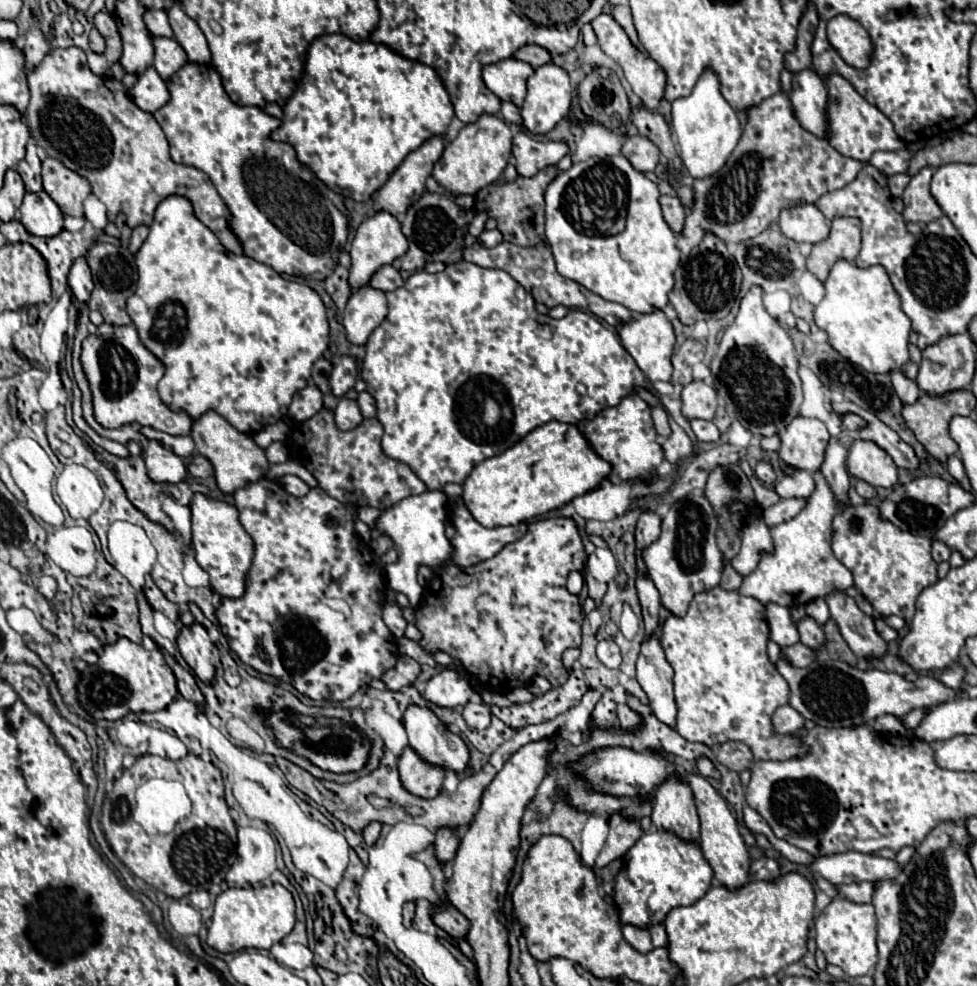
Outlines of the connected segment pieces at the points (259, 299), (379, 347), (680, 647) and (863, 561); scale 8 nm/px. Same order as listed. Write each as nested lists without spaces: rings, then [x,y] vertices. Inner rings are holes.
[[[168,196],[162,200],[156,208],[154,222],[150,226],[150,234],[144,240],[142,248],[136,254],[136,266],[138,266],[138,288],[136,292],[128,298],[128,314],[138,330],[138,336],[142,344],[164,364],[164,376],[158,382],[158,394],[162,402],[172,410],[172,412],[186,412],[192,420],[198,420],[198,416],[214,410],[222,418],[226,418],[238,432],[254,436],[262,428],[276,424],[284,412],[288,412],[290,400],[294,392],[300,392],[302,388],[308,386],[310,382],[310,372],[314,362],[324,354],[328,348],[328,322],[326,322],[326,308],[322,298],[306,284],[290,282],[284,280],[278,272],[274,272],[270,266],[260,264],[248,256],[236,256],[224,250],[224,246],[218,242],[214,232],[210,232],[196,216],[192,210],[192,204],[182,198],[182,196]]]
[[[464,260],[446,266],[444,272],[428,274],[424,270],[414,272],[402,288],[388,292],[388,316],[384,322],[372,332],[372,336],[366,342],[366,356],[362,360],[362,380],[366,382],[366,390],[374,396],[376,408],[378,408],[378,420],[384,426],[384,438],[382,438],[382,450],[392,460],[398,460],[426,484],[428,490],[442,490],[444,484],[462,484],[470,470],[496,454],[502,454],[516,442],[520,442],[528,432],[534,428],[558,420],[562,424],[578,424],[582,420],[594,418],[602,408],[616,406],[624,396],[628,396],[634,386],[648,386],[646,376],[636,366],[632,356],[626,352],[626,348],[620,344],[618,336],[608,330],[602,322],[598,322],[592,314],[582,310],[570,310],[562,320],[554,320],[550,316],[538,314],[534,298],[508,274],[498,268],[480,268],[476,264],[468,264]]]
[[[716,586],[710,592],[694,596],[684,618],[668,616],[664,622],[660,644],[666,652],[666,660],[674,668],[674,696],[678,704],[676,730],[682,738],[690,742],[702,742],[710,748],[728,740],[740,740],[750,746],[754,760],[788,760],[806,752],[796,736],[772,734],[770,718],[777,707],[788,704],[790,689],[776,666],[768,660],[766,642],[770,632],[768,626],[764,630],[764,612],[766,606],[762,606],[758,600]]]
[[[872,504],[846,506],[834,516],[834,556],[852,572],[856,588],[872,604],[880,616],[900,616],[906,622],[916,612],[916,598],[922,588],[938,582],[936,562],[930,556],[930,538],[902,532],[890,522],[880,520],[880,512]]]

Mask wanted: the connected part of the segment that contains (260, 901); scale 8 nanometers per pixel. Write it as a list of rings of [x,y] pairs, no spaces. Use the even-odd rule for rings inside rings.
[[[282,884],[254,888],[228,888],[214,902],[214,916],[208,928],[208,946],[222,952],[238,952],[244,948],[270,950],[294,928],[294,899]]]

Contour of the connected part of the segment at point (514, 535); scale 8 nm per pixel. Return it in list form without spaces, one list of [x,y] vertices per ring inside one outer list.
[[[458,498],[456,506],[450,504],[452,524],[456,528],[456,536],[450,540],[454,546],[452,560],[454,564],[466,568],[496,556],[506,544],[520,540],[526,534],[526,524],[520,522],[516,526],[502,526],[502,528],[484,528],[480,526],[472,514],[466,510],[462,500]]]

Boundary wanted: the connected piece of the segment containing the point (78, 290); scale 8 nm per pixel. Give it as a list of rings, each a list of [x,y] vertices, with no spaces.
[[[84,258],[76,260],[70,274],[68,274],[68,286],[70,286],[70,292],[72,296],[82,302],[82,304],[88,304],[90,302],[90,294],[94,290],[94,282],[92,282],[92,276],[90,276],[90,268],[86,266]]]

